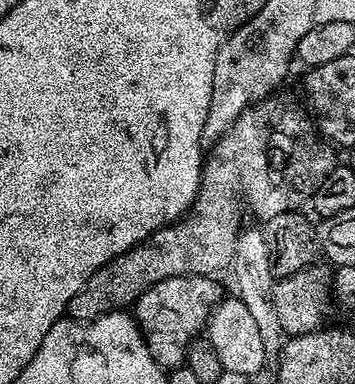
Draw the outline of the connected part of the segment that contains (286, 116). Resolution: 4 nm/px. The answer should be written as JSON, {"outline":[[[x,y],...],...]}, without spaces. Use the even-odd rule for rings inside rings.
{"outline":[[[269,98],[250,105],[228,128],[220,141],[211,145],[210,155],[204,161],[204,172],[200,176],[200,189],[191,210],[175,224],[158,229],[147,240],[131,248],[126,254],[115,256],[110,263],[98,269],[88,279],[84,289],[72,299],[71,319],[91,322],[105,316],[107,312],[127,309],[135,305],[136,299],[146,290],[150,290],[150,286],[166,278],[215,277],[220,274],[216,272],[223,268],[228,270],[233,267],[233,260],[242,240],[242,236],[239,236],[240,215],[243,214],[244,207],[256,212],[260,204],[276,204],[276,212],[294,212],[303,209],[311,201],[318,185],[332,171],[334,161],[330,153],[324,152],[326,144],[314,127],[313,117],[303,107],[300,109],[288,100],[276,99]]]}

